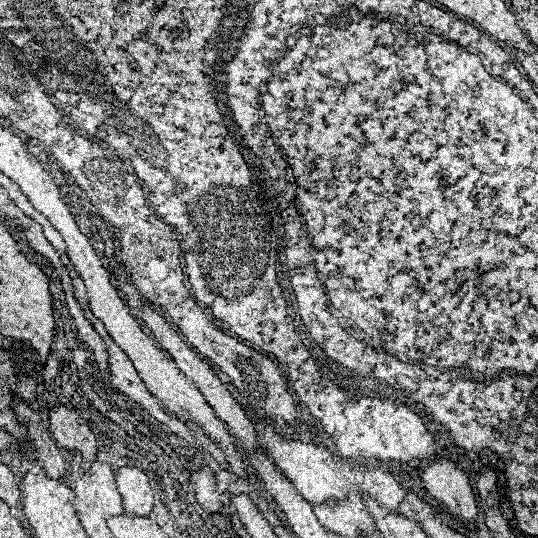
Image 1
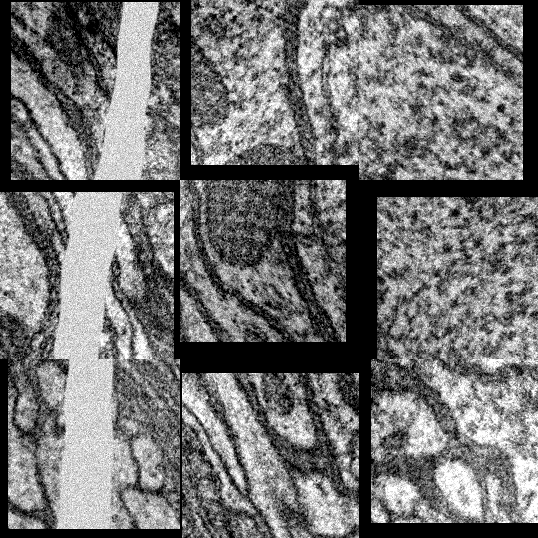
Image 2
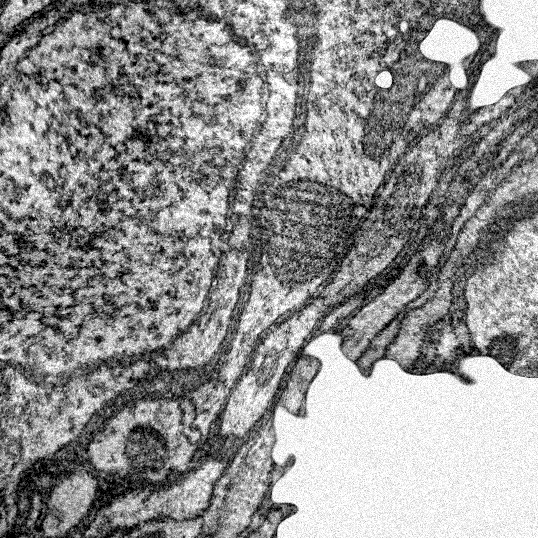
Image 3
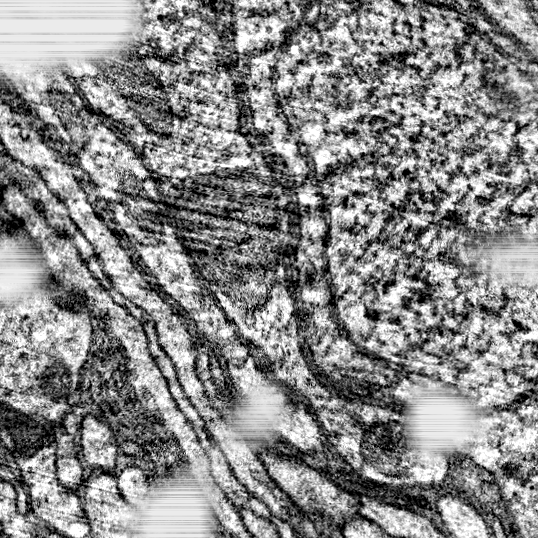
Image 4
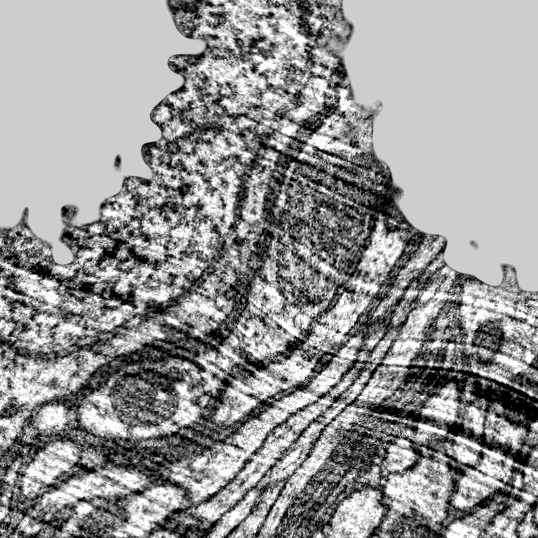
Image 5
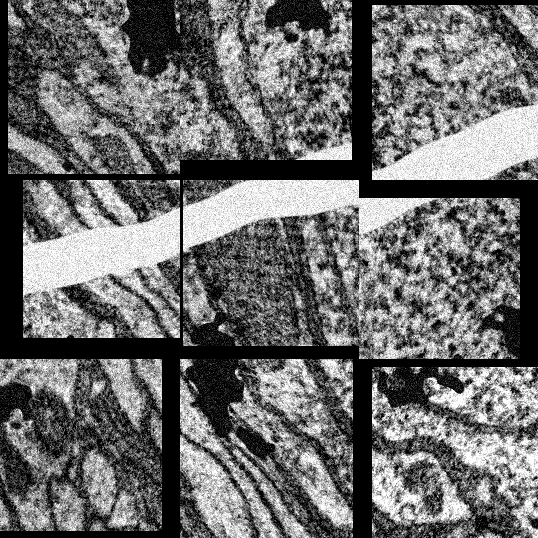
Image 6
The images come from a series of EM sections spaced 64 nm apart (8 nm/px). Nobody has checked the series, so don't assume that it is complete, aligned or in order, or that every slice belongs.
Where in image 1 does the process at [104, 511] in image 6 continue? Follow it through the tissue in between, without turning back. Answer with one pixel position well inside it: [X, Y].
[71, 431]

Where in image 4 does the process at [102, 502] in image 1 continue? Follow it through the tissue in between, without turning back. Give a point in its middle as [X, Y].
[112, 523]

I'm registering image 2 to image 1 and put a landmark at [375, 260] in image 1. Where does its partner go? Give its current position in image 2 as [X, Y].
[417, 278]

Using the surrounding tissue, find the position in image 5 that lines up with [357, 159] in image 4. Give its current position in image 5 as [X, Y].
[211, 122]

